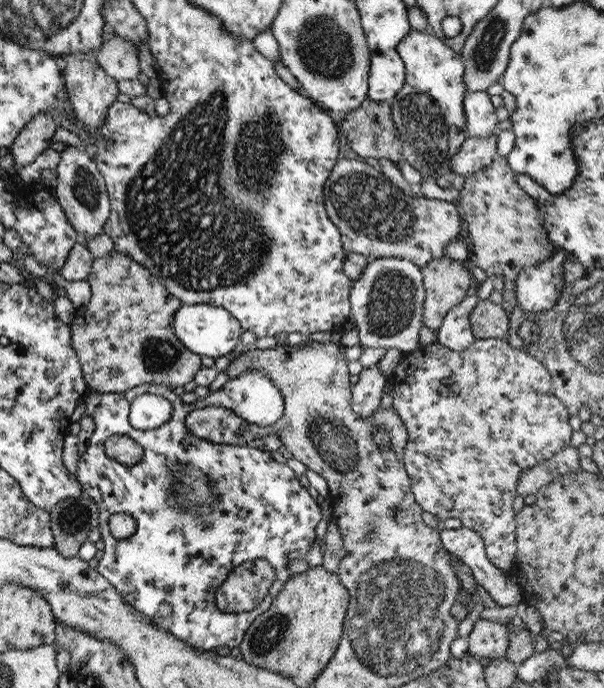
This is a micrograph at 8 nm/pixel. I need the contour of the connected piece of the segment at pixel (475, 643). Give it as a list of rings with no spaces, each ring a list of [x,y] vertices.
[[[478,618],[467,636],[467,650],[475,659],[506,659],[508,635],[505,625]]]

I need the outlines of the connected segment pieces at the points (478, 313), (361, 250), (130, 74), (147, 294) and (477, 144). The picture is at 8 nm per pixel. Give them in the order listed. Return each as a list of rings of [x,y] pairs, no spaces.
[[[478,299],[469,313],[469,319],[470,331],[475,339],[501,339],[509,328],[509,318],[500,303],[491,302],[489,299]]]
[[[359,158],[337,159],[328,174],[322,194],[324,195],[324,209],[329,220],[339,231],[343,250],[355,253],[362,259],[366,256],[406,258],[418,267],[431,259],[441,258],[445,245],[449,244],[462,228],[461,216],[455,209],[455,202],[427,199],[422,196],[420,187],[419,184],[409,185],[410,195],[407,195],[397,188],[397,181],[387,179],[383,173],[362,163]]]
[[[117,35],[103,41],[96,59],[104,74],[115,82],[137,79],[140,72],[135,46]]]
[[[109,251],[103,257],[93,259],[91,270],[84,278],[90,286],[89,306],[85,306],[85,326],[69,324],[70,345],[76,354],[83,382],[97,392],[125,392],[141,384],[153,383],[174,388],[193,380],[201,365],[199,355],[189,352],[175,336],[171,326],[173,313],[182,305],[166,288],[140,264],[128,256]]]
[[[492,132],[487,138],[467,137],[457,152],[448,159],[450,162],[451,176],[457,174],[467,177],[470,173],[486,167],[493,158],[497,157],[495,139],[497,133]]]

